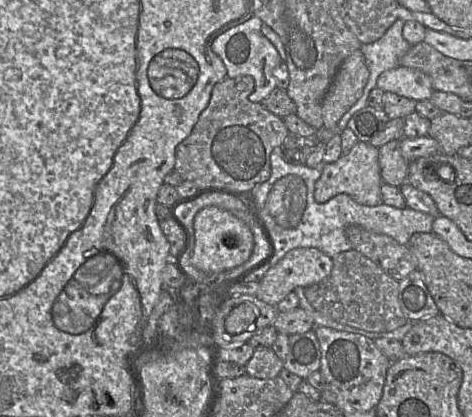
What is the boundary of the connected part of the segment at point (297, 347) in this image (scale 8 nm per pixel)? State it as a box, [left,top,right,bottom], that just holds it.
[284,330,321,379]

